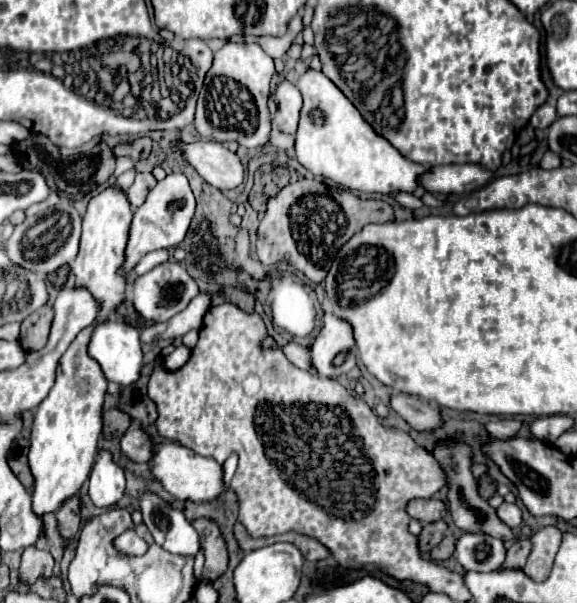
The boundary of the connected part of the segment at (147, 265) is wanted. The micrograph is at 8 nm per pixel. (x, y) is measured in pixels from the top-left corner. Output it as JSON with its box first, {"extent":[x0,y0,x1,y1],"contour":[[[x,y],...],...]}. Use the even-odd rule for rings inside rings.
{"extent":[128,249,170,283],"contour":[[[160,249],[160,251],[152,251],[152,253],[148,253],[148,255],[146,255],[146,257],[144,257],[136,267],[134,267],[134,271],[128,273],[128,283],[132,283],[138,275],[150,271],[152,267],[156,267],[156,265],[168,261],[168,259],[170,259],[170,255],[168,255],[166,249]]]}

